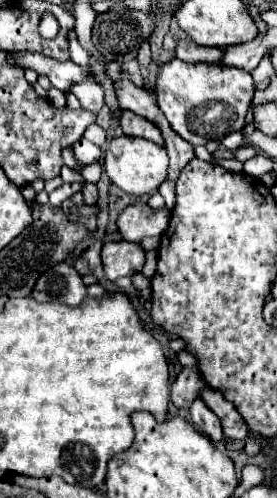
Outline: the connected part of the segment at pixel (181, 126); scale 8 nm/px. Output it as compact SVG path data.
M173 58L173 60L161 64L157 78L155 78L155 86L151 90L157 96L157 106L161 108L165 118L171 122L171 128L183 140L187 140L191 146L201 146L201 144L207 144L207 140L203 136L191 134L187 130L187 118L183 118L183 116L199 104L221 102L225 106L235 108L237 118L239 118L237 122L243 124L245 114L247 114L251 100L253 100L253 94L255 94L255 82L253 82L249 72L239 70L239 68L211 66L211 64L187 64L187 62L181 62L179 58Z

